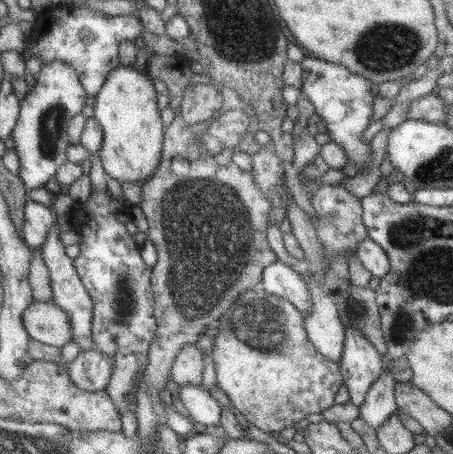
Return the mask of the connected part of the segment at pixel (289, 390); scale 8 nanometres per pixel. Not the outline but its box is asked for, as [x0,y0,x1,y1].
[211,286,341,433]

